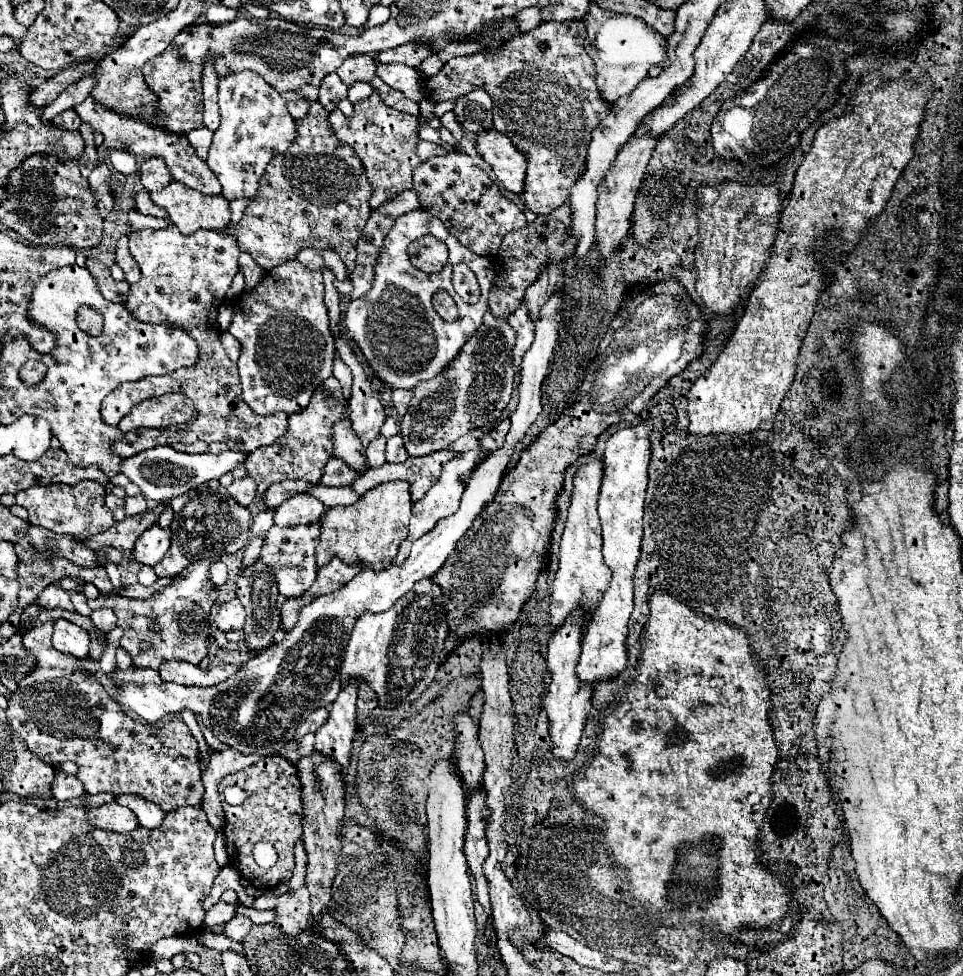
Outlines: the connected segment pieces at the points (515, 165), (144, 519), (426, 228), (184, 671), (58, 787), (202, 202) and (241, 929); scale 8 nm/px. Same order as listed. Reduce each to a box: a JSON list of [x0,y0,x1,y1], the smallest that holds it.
[[477,130,525,194],[81,502,169,550],[341,210,495,390],[161,662,243,686],[53,770,85,802],[151,182,231,236],[225,916,253,942]]

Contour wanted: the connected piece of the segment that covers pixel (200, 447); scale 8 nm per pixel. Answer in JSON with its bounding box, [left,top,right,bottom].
[173,442,209,454]

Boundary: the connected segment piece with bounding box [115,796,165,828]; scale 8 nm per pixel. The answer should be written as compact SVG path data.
M115 796L115 802L125 808L131 808L139 818L139 826L159 828L165 818L165 812L157 804L141 798L141 796Z

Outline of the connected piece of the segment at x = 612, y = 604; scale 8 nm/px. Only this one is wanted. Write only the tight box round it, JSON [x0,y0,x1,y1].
[577,422,653,684]

